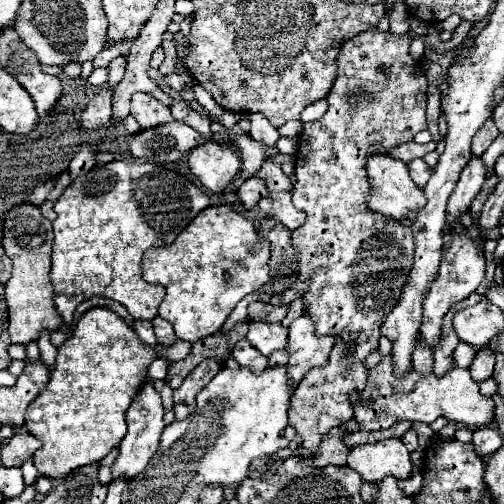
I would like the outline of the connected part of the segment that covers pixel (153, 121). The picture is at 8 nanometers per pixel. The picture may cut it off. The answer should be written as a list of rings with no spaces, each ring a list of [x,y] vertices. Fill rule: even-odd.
[[[150,93],[132,95],[132,115],[142,129],[172,121],[170,109],[164,103],[160,103],[156,97],[152,97]]]

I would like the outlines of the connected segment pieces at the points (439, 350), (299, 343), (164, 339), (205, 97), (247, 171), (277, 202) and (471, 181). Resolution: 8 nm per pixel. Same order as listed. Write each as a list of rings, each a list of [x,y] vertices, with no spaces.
[[[448,311],[444,315],[444,321],[442,321],[442,333],[440,333],[440,339],[438,343],[434,345],[432,349],[432,355],[434,355],[434,367],[433,373],[441,377],[446,374],[452,368],[452,351],[456,347],[456,343],[460,343],[460,339],[456,337],[454,329],[452,329],[452,311]]]
[[[304,311],[298,319],[294,319],[288,335],[288,353],[290,353],[288,373],[292,375],[292,381],[300,383],[300,379],[306,375],[308,369],[324,365],[324,361],[328,361],[332,347],[334,347],[332,337],[316,337],[314,321],[308,315],[308,311]]]
[[[154,317],[152,325],[154,325],[154,333],[156,333],[156,339],[158,339],[158,343],[160,343],[160,345],[170,347],[170,345],[174,345],[174,343],[176,343],[174,329],[172,329],[172,325],[170,325],[168,321],[164,321],[162,317]]]
[[[194,83],[192,89],[194,89],[194,93],[196,93],[196,101],[212,115],[212,119],[218,119],[224,109],[214,101],[214,97],[210,95],[210,91],[206,91],[206,89],[204,89],[202,85],[198,85],[198,83]]]
[[[248,133],[232,135],[232,137],[228,137],[226,143],[228,143],[228,147],[232,147],[234,151],[240,153],[240,157],[242,157],[242,175],[240,177],[244,177],[244,179],[252,177],[260,169],[260,163],[266,157],[278,155],[278,149],[276,147],[268,147],[262,141],[252,139]]]
[[[286,191],[280,193],[268,193],[264,199],[258,201],[258,209],[266,215],[266,217],[274,217],[280,223],[284,223],[288,229],[296,229],[304,223],[304,213],[298,211],[292,205],[292,199]]]
[[[470,157],[468,165],[462,169],[460,173],[460,179],[450,195],[450,201],[448,201],[448,215],[446,215],[446,221],[454,221],[460,217],[460,213],[468,211],[472,199],[476,197],[476,191],[480,191],[480,187],[484,185],[484,179],[486,179],[486,165],[482,161],[482,157]]]

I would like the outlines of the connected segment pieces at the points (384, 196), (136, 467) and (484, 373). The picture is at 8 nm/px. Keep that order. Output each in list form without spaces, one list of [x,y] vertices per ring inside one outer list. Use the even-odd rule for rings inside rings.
[[[370,155],[366,159],[366,175],[370,183],[370,195],[368,195],[368,207],[372,211],[378,211],[386,217],[402,219],[408,211],[416,211],[424,205],[424,193],[422,189],[410,179],[406,163],[400,159],[394,159],[392,155]]]
[[[146,379],[140,387],[140,391],[136,393],[132,405],[126,411],[126,423],[128,423],[128,433],[124,435],[122,443],[120,443],[120,453],[112,465],[112,477],[136,477],[152,459],[152,455],[158,449],[160,443],[160,435],[164,429],[164,407],[162,407],[162,399],[158,395],[158,391],[152,387],[152,381]]]
[[[488,347],[480,349],[480,351],[474,355],[474,359],[472,359],[472,365],[470,365],[472,379],[480,383],[480,381],[484,381],[484,379],[492,377],[492,373],[494,373],[494,363],[496,363],[496,359],[494,359],[494,353],[492,353]]]

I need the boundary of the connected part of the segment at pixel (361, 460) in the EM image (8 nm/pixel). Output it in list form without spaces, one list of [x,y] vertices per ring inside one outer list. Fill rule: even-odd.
[[[398,437],[352,447],[348,453],[348,467],[358,471],[364,481],[372,483],[378,483],[386,475],[404,479],[412,471],[410,453]]]

